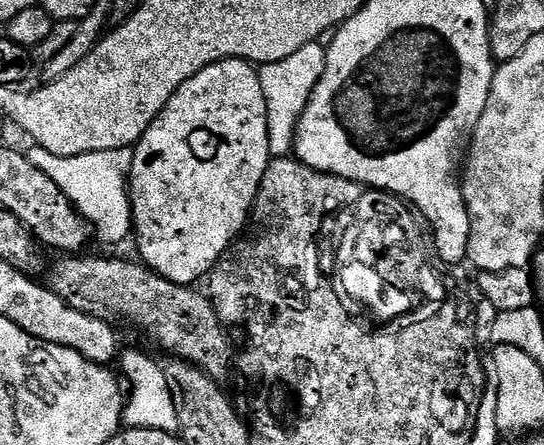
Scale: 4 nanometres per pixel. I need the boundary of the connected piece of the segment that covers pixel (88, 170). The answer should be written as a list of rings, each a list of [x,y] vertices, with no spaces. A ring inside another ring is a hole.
[[[31,145],[28,157],[40,172],[44,172],[52,180],[56,180],[56,188],[68,196],[70,203],[80,211],[83,218],[90,223],[99,239],[118,241],[132,232],[132,219],[130,216],[130,169],[134,159],[133,149],[109,150],[108,152],[92,152],[65,158],[52,156],[42,146]]]

